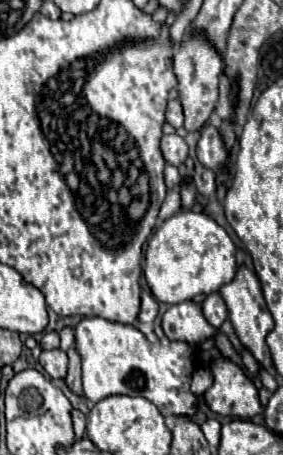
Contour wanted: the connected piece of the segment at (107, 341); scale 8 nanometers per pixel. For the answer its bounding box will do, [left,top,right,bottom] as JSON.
[75,316,197,416]

